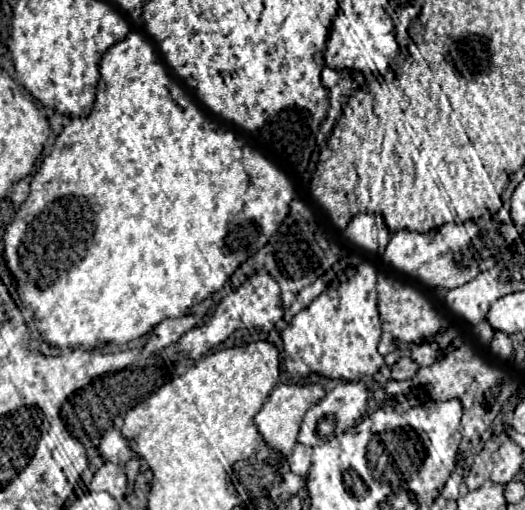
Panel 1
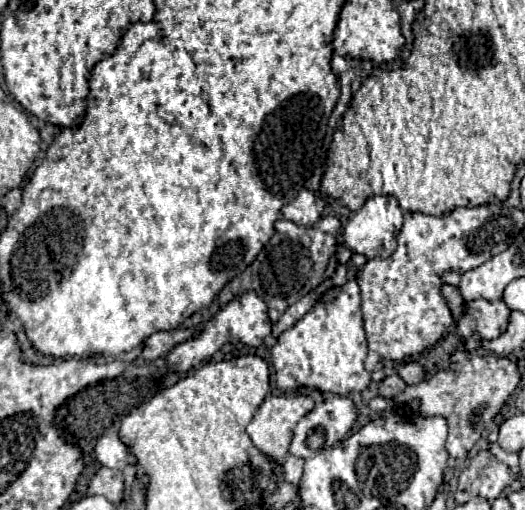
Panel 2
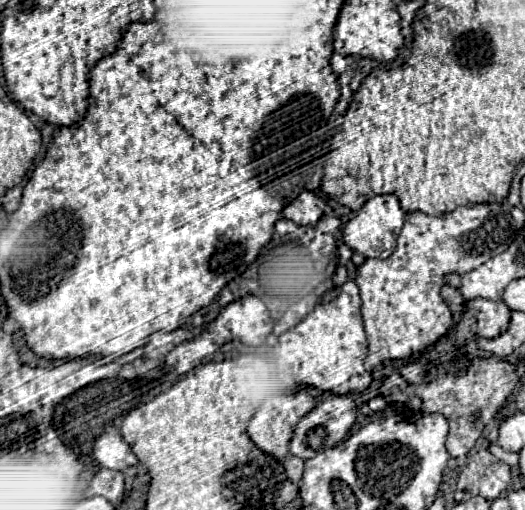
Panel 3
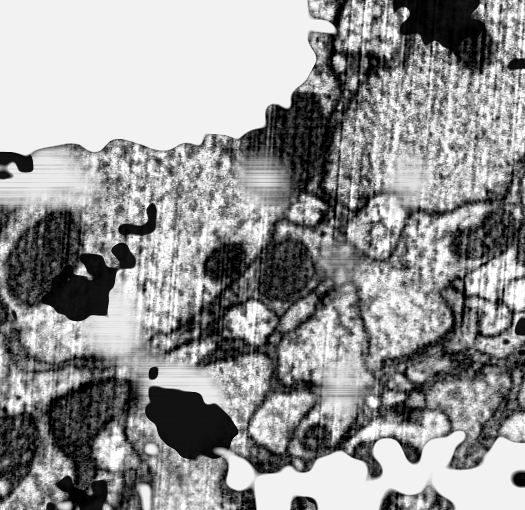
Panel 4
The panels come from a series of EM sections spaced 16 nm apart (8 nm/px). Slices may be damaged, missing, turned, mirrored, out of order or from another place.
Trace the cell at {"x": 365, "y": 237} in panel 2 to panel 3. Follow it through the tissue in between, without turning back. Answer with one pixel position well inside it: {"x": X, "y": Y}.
{"x": 373, "y": 233}

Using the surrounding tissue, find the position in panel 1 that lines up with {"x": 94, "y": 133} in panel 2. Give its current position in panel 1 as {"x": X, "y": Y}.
{"x": 104, "y": 120}

